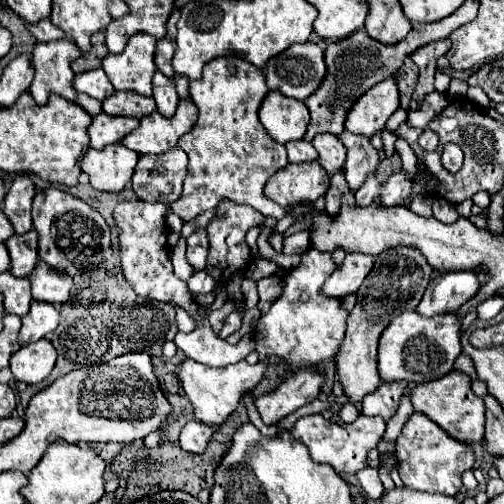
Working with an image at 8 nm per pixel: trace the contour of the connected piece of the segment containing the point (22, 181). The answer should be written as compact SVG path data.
M16 176L12 186L4 198L2 212L12 222L16 234L26 234L32 230L32 198L34 198L34 184L28 176Z

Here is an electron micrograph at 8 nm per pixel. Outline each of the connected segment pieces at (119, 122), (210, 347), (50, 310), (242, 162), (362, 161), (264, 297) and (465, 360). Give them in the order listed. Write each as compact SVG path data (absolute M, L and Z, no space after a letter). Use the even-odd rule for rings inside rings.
M100 112L98 116L94 116L92 124L88 126L88 136L90 136L90 148L104 148L108 144L116 144L120 142L126 134L130 134L134 128L138 126L136 118L130 116L108 116L104 112Z
M208 308L198 310L198 326L186 336L176 336L174 344L192 360L206 366L228 366L244 360L254 350L252 336L244 336L244 342L236 346L220 340L208 322Z
M32 302L30 312L22 318L22 328L20 328L20 340L30 344L40 338L46 338L58 328L60 314L52 304L44 302Z
M240 56L212 60L204 66L202 80L190 82L190 96L200 116L194 128L178 140L178 146L188 154L188 174L184 178L180 200L170 204L172 212L176 212L184 222L204 210L216 208L224 198L248 204L276 220L286 216L286 210L264 198L262 192L268 178L288 162L286 148L276 144L258 120L258 108L266 92L268 86L264 72Z
M342 132L340 140L348 148L344 176L346 176L348 188L352 192L356 192L356 188L360 188L364 184L364 180L368 178L368 172L376 172L380 158L378 158L378 152L372 148L370 138L366 138L366 136Z
M264 278L264 280L258 282L258 296L260 296L258 308L260 308L262 314L270 308L270 304L274 304L276 296L280 294L280 288L282 288L280 278Z
M460 354L460 356L456 358L454 370L458 370L458 372L462 372L462 374L470 376L472 380L476 380L476 370L474 370L474 364L472 364L472 360L470 360L466 354Z

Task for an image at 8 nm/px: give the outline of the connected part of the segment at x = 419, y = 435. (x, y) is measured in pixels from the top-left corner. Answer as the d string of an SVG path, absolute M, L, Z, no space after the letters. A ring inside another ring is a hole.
M414 412L402 434L396 440L396 456L398 456L398 472L404 486L424 492L438 492L444 496L454 496L462 488L462 472L472 470L474 452L468 444L452 440L448 434L440 432L438 424L432 424L430 418Z

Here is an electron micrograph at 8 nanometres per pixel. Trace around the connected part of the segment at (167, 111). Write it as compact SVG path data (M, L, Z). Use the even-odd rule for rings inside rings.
M162 72L154 74L154 100L158 104L158 112L166 118L172 118L176 108L178 108L178 92L176 92L176 84L172 78L164 76Z

